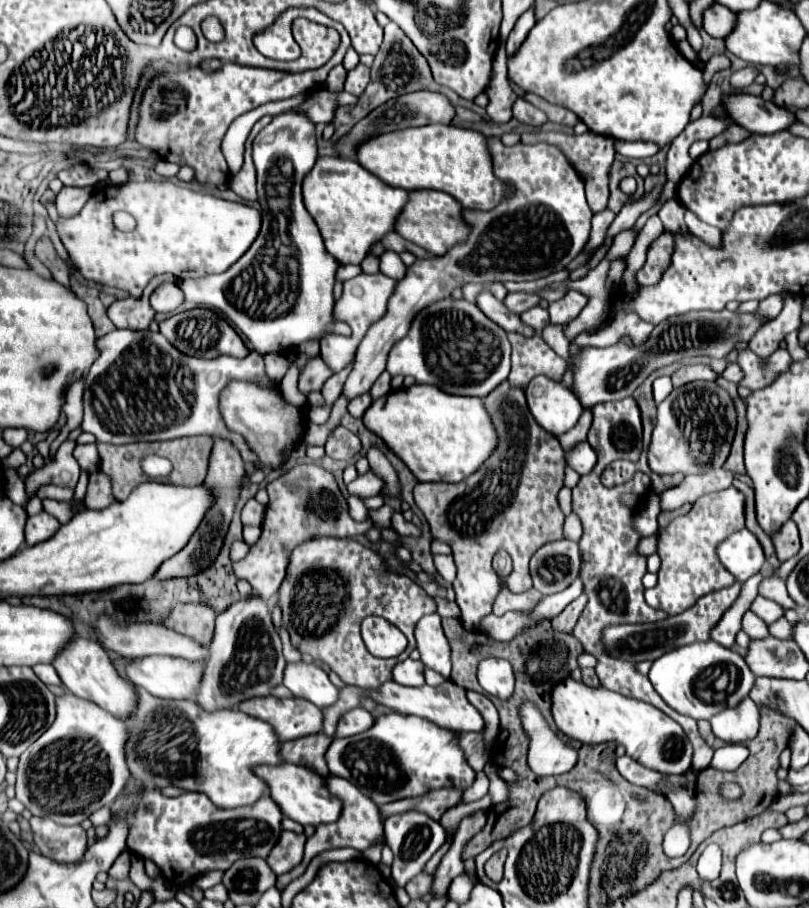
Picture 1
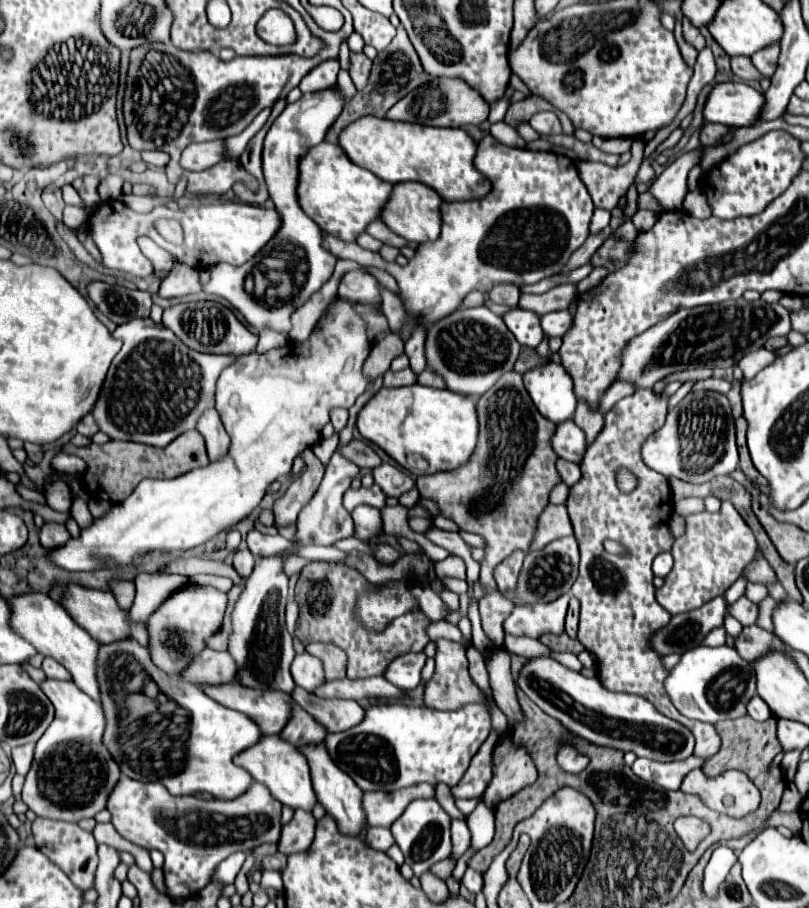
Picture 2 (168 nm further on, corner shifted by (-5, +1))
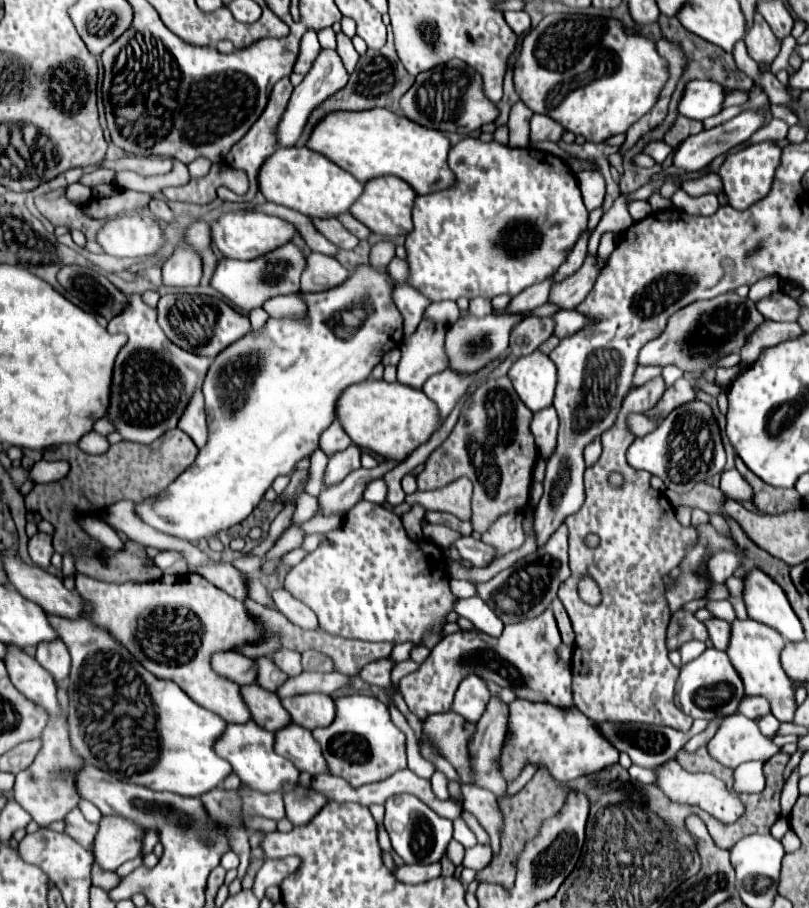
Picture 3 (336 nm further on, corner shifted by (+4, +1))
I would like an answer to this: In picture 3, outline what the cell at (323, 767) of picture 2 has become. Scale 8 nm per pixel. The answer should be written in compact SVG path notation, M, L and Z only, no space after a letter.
M290 725L286 733L278 733L274 749L278 755L290 759L298 771L306 771L312 777L320 773L330 773L320 745L314 741L312 733L308 729L302 729L300 725Z

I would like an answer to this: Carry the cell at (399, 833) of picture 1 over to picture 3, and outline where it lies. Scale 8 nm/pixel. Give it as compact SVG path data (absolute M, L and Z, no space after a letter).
M398 795L386 801L384 827L390 835L394 851L404 859L404 863L434 863L446 853L452 839L452 821L436 815L414 795Z

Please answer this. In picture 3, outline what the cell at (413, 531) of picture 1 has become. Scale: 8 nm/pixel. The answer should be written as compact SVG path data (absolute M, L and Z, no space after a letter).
M460 537L452 543L454 549L458 549L462 559L472 561L476 567L486 567L494 559L494 549L484 545L482 541L476 541L472 537Z

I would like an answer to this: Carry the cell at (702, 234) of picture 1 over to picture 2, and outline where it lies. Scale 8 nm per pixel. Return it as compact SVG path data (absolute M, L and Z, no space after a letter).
M703 189L691 191L683 201L683 209L699 219L705 219L711 215L711 207L707 205L707 197L703 197Z

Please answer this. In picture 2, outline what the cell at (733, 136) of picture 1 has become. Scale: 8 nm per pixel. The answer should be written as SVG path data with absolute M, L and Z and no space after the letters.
M705 121L703 127L701 127L701 135L699 135L699 139L701 139L703 145L715 145L715 141L719 141L727 131L729 131L727 125L707 123L707 121Z

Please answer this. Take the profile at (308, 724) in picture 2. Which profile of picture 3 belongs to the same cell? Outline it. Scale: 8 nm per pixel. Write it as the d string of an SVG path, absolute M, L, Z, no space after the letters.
M246 685L242 687L242 697L246 697L246 705L250 705L250 711L254 713L254 723L262 729L278 733L292 723L290 713L282 707L276 693L258 689L256 685Z

